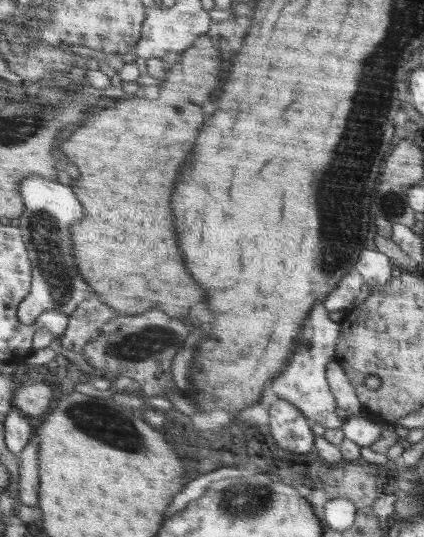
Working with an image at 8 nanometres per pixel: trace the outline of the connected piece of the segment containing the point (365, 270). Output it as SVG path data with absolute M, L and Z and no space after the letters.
M365 248L356 263L355 269L362 275L364 283L380 286L387 283L393 275L392 261L379 250Z

